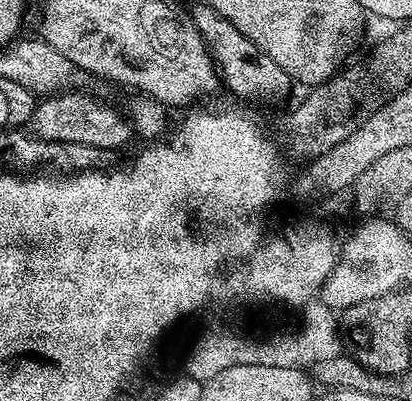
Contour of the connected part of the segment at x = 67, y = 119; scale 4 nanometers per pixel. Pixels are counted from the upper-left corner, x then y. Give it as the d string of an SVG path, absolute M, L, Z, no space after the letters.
M71 88L61 94L46 96L34 107L32 119L33 133L44 140L67 142L68 144L88 144L96 152L118 150L129 138L135 137L130 119L114 106L93 98L90 94L81 94L78 88Z

